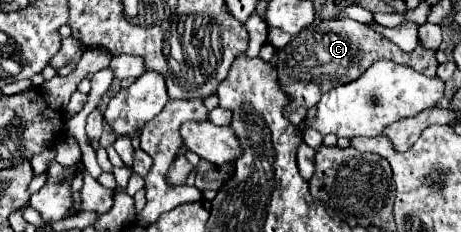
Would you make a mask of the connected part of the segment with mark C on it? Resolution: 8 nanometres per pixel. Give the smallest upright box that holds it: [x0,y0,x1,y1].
[273,18,437,126]

